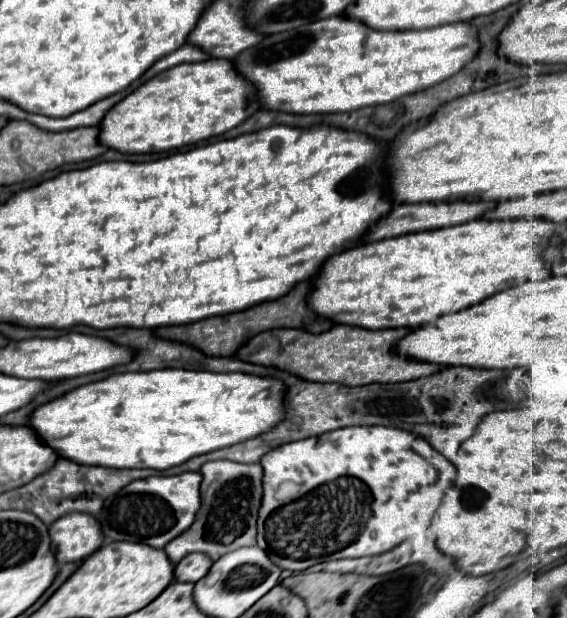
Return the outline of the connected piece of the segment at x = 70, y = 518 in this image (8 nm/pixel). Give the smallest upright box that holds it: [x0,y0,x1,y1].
[51,512,103,562]

